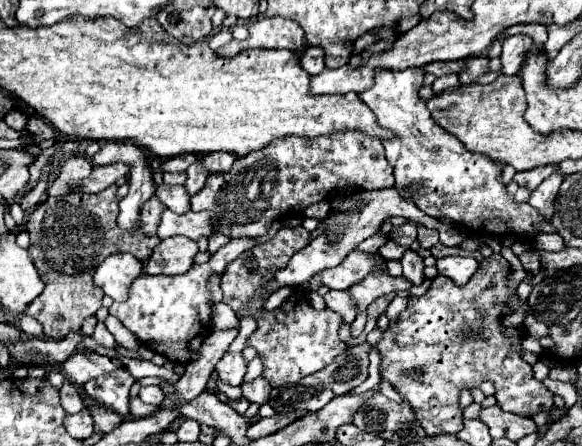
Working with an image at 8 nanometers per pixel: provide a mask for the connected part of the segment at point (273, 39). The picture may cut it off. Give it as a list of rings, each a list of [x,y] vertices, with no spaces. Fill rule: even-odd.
[[[264,18],[264,20],[252,20],[248,24],[250,36],[244,42],[232,40],[226,44],[218,54],[230,56],[238,54],[244,48],[290,48],[300,52],[304,48],[304,30],[296,26],[296,22],[288,18]]]

